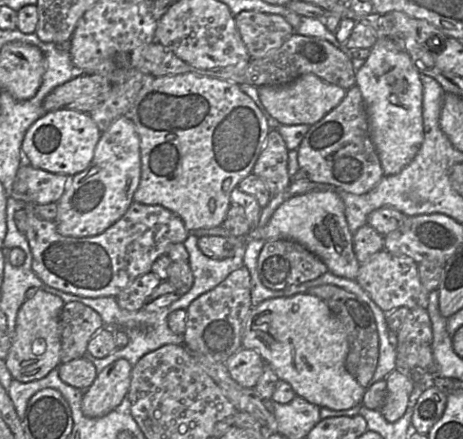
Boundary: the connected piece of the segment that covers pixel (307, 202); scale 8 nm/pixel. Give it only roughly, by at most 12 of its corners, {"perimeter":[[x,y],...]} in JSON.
{"perimeter":[[336,190],[283,202],[247,239],[289,239],[335,276],[359,262]]}

